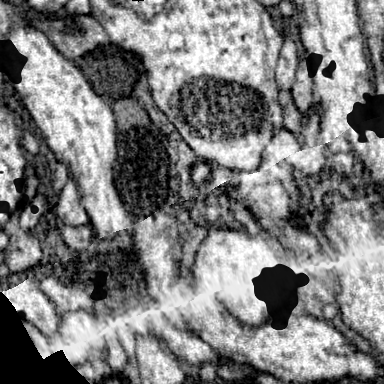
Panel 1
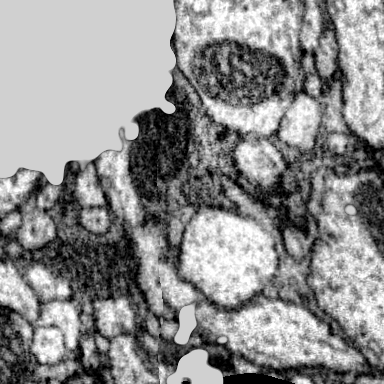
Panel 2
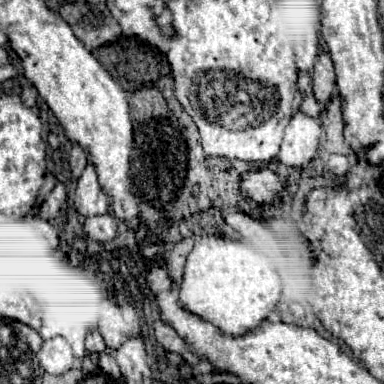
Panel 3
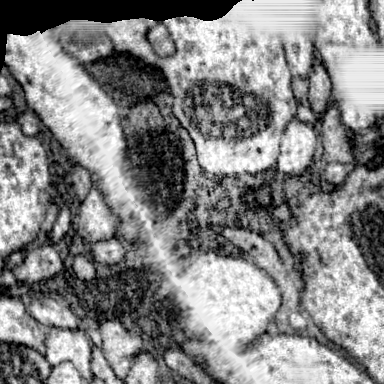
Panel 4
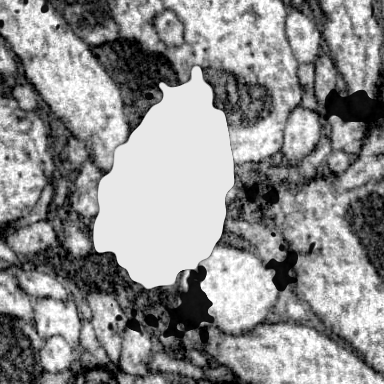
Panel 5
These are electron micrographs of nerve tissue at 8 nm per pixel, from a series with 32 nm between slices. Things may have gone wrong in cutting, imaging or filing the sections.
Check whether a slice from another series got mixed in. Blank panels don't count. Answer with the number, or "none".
none

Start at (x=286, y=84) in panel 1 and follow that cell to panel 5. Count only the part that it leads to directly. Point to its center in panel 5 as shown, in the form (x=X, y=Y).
(x=305, y=39)

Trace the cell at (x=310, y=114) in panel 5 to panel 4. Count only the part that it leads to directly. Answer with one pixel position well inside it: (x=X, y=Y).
(x=296, y=152)

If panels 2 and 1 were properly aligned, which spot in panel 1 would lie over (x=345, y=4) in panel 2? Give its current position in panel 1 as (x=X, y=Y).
(x=320, y=35)

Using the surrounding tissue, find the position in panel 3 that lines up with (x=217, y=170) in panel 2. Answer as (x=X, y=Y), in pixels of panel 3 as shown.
(x=218, y=197)

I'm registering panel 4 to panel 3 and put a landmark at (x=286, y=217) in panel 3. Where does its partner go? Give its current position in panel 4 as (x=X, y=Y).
(x=284, y=228)

